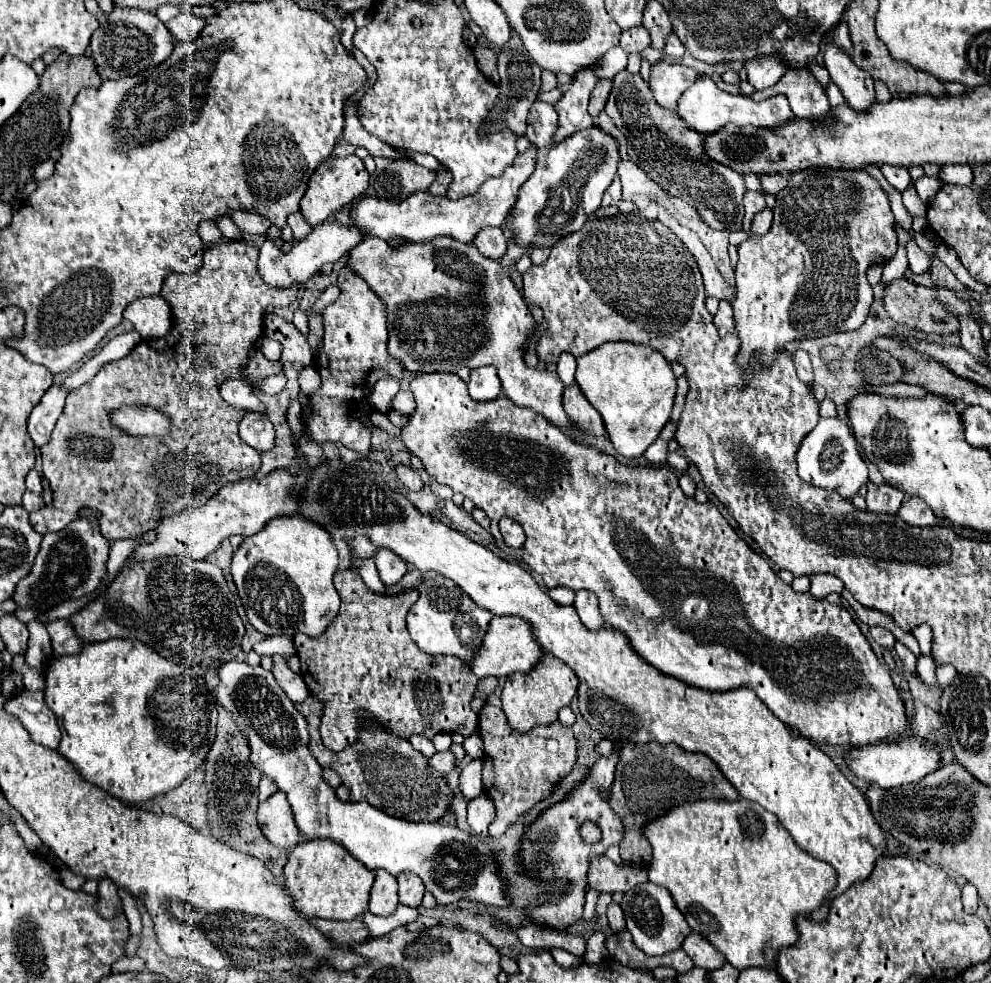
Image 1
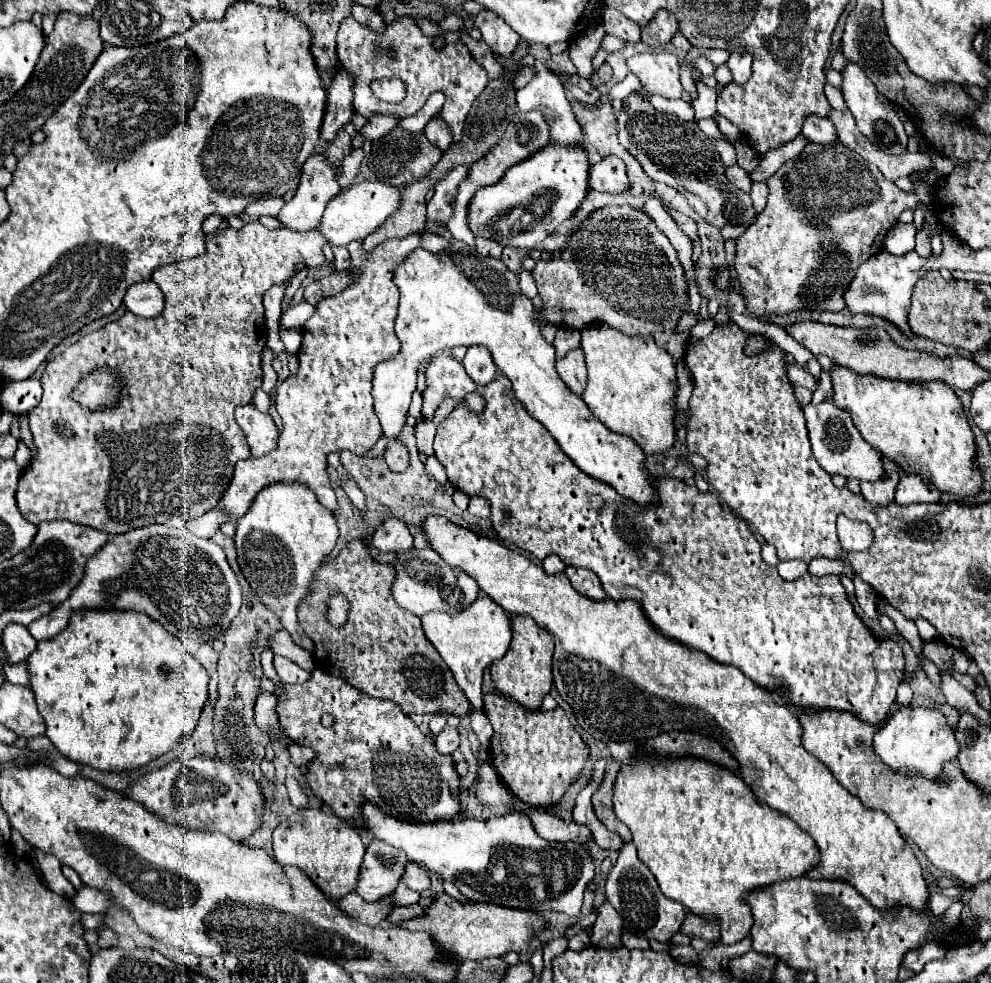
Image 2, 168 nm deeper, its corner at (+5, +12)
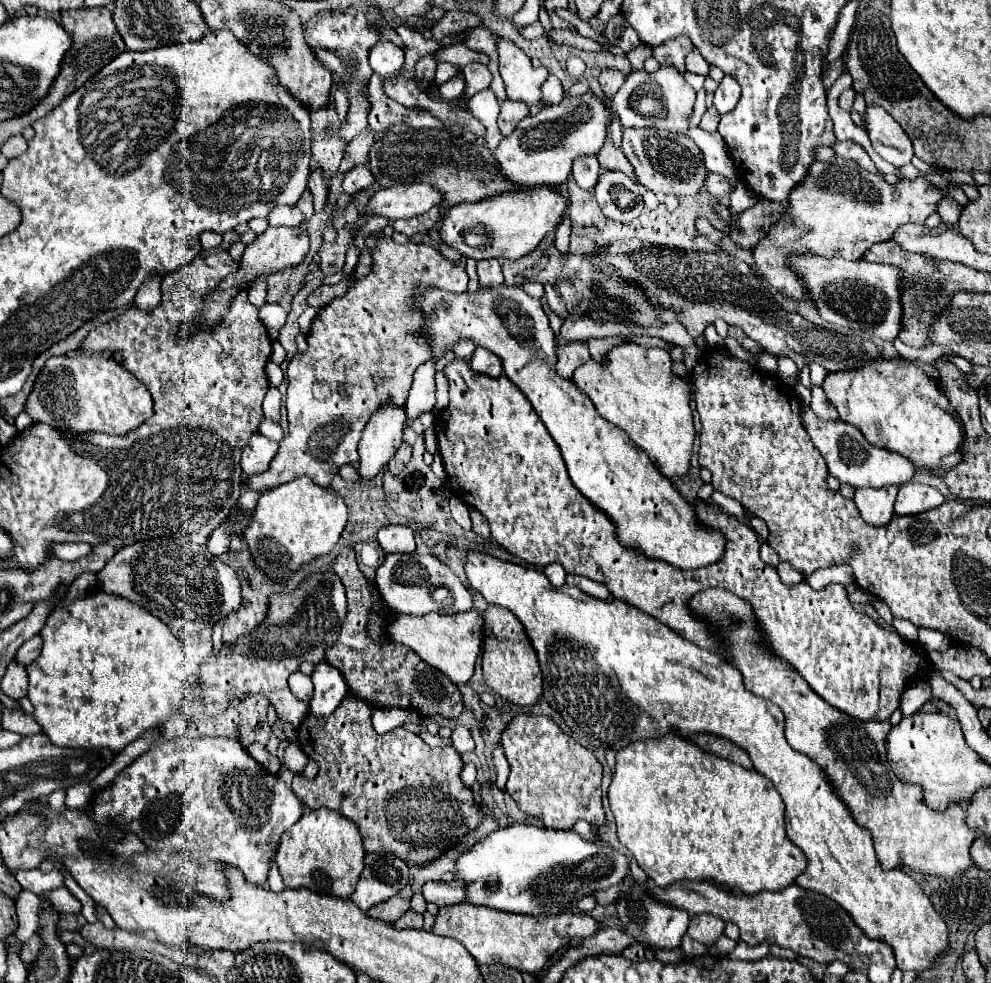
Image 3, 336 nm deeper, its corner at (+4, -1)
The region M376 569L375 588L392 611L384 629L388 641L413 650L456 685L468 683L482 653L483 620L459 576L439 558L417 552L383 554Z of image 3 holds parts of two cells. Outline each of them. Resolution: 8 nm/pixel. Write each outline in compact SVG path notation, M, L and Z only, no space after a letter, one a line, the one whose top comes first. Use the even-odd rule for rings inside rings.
M417 552L383 554L381 563L376 569L375 588L392 613L422 615L439 612L451 615L474 609L470 590L447 564L435 556Z
M477 609L457 614L430 612L422 615L390 613L384 635L393 644L413 650L428 666L434 666L456 685L468 683L474 674L476 659L483 648L483 620Z

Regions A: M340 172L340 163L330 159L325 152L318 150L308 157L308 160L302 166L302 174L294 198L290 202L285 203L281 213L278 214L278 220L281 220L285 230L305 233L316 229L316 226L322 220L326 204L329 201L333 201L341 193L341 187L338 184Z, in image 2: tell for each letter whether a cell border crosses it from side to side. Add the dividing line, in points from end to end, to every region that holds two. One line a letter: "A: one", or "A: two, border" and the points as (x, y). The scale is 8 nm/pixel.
A: one

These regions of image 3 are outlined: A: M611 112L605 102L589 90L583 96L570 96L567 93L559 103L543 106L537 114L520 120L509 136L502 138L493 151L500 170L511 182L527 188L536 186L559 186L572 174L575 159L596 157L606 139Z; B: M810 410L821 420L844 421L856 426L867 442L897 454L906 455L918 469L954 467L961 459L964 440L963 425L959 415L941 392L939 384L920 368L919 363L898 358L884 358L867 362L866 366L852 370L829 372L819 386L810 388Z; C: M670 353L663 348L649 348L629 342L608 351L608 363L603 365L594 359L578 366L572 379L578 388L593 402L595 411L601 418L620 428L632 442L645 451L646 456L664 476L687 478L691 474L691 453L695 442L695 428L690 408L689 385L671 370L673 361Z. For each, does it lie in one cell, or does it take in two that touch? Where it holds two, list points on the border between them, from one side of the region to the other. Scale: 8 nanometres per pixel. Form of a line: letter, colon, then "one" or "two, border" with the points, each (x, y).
A: one
B: two, border (820, 386), (827, 400), (838, 413), (840, 420)
C: one

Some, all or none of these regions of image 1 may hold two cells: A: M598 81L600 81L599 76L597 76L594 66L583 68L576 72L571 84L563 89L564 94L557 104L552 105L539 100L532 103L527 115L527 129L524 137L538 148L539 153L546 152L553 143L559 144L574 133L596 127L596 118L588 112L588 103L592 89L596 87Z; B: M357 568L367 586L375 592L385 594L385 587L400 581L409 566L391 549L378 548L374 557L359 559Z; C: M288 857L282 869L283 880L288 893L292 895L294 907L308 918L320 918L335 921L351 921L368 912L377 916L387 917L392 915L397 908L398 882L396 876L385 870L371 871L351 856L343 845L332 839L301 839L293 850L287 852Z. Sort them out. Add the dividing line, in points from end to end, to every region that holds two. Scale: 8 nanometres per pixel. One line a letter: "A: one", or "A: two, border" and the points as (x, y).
A: two, border (555, 105), (558, 121), (551, 138), (553, 142)
B: two, border (374, 557), (373, 560), (380, 580), (386, 585)
C: two, border (374, 872), (373, 881), (368, 893), (368, 911)

